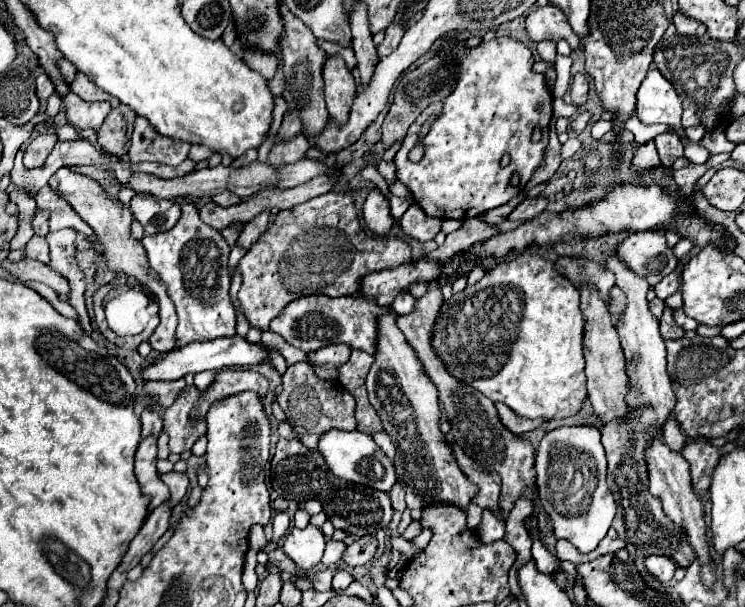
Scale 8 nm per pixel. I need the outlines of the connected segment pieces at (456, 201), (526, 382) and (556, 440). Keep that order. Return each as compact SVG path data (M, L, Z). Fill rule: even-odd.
M497 38L471 50L445 44L441 54L455 56L461 62L457 86L445 102L431 104L409 126L405 142L395 156L395 166L397 178L411 190L415 204L419 204L427 216L467 220L507 204L541 164L549 142L551 92L545 84L545 76L531 72L535 62L531 50L517 40ZM435 112L441 112L441 116L423 140L425 156L413 164L407 154L417 142L421 124ZM535 128L543 134L539 142L531 140ZM513 174L521 178L519 188L511 186Z
M511 252L477 284L443 300L431 344L451 376L483 392L491 402L503 402L523 418L567 418L577 414L587 398L581 336L583 314L575 286L555 270L551 260L531 252Z
M563 426L543 436L537 456L537 494L553 524L555 538L569 540L579 552L591 552L605 538L617 504L607 486L607 460L595 426Z

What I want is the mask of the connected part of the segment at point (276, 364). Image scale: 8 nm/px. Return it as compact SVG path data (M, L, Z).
M269 348L269 356L265 356L265 360L263 360L263 362L271 364L279 374L285 374L285 368L289 366L289 364L285 362L285 358L283 358L275 348Z

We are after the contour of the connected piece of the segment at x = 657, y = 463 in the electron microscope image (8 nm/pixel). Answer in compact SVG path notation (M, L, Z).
M653 440L653 444L647 448L647 466L649 466L649 490L653 496L661 498L663 502L663 510L665 514L677 524L681 526L687 536L689 536L689 544L695 548L699 560L701 560L701 578L707 586L713 584L715 580L715 566L709 558L709 552L707 552L707 540L705 540L705 518L703 518L703 502L699 500L699 496L693 492L693 486L691 486L691 480L689 480L689 462L677 454L677 452L671 452L669 446L661 440Z

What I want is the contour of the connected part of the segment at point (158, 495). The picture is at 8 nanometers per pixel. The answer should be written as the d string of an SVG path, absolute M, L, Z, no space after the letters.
M149 436L147 440L141 440L135 452L135 476L141 492L151 500L149 512L169 500L169 488L161 482L155 464L157 464L157 438Z

